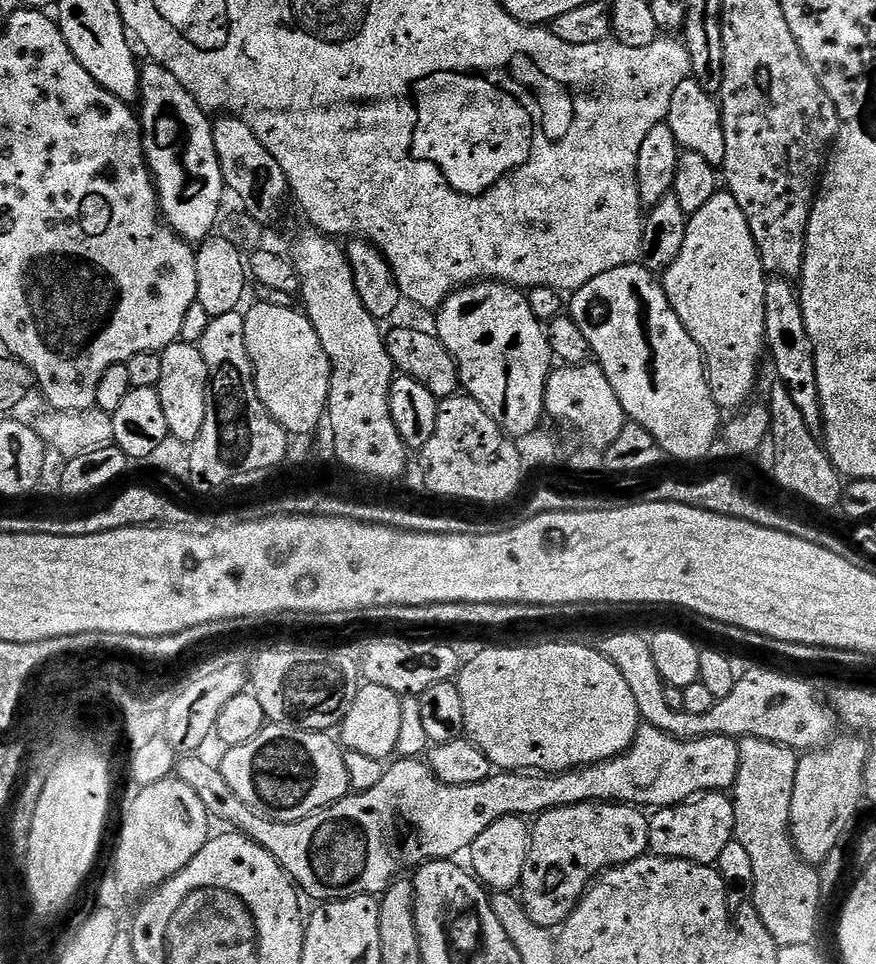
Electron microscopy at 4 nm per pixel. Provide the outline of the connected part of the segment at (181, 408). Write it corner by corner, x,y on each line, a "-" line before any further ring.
177,342
160,353
162,378
155,389
162,398
162,410
166,413
168,435
173,441
181,440
191,446
202,434
202,422
206,422
206,398
208,397
208,371
199,347
195,343

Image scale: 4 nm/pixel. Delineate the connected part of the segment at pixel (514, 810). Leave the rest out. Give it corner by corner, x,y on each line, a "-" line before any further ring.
641,723
640,728
636,732
632,747
629,748
627,752
623,752
621,756
604,760
601,764
587,764
584,768
573,768
571,772
558,772
555,774
525,774
524,772
501,771
499,774
488,776
482,782
467,784
466,786
454,786
453,784
442,783
442,781
433,774
431,767
429,767
423,759
400,758
395,761
397,764
389,763
387,767
385,767
384,773
382,774
382,782
378,782
378,786
374,786
374,790
352,792
349,795
343,796
336,804
331,804
328,808
318,810
313,816
307,816
298,822
278,822
277,820
268,819
267,816
263,816
260,812
255,812
250,806
246,806
246,802
242,802
242,798
238,798
238,794
234,794
234,790
230,790
226,778
220,773
219,767
217,767
215,763
211,764
210,761
199,760
199,758
200,756
196,754
185,755
183,759
177,763
174,772
178,779
182,782
186,782
186,786
190,786
190,790
194,790
194,794
198,794
198,798
202,798
202,806
206,806
209,817
216,819
217,816
217,818
224,823
224,826
247,836
248,839
256,844
261,844
262,847
283,866
288,877
292,879
297,889
299,889
305,897
313,896
316,902
327,902
329,900
345,900
351,896
379,897
381,894
387,892
389,884
397,879
398,873
396,873
396,871
400,868
400,855
402,855
403,852
405,862
412,864
411,866
419,866
430,860
452,860
456,858
459,852
467,853
469,849
471,849
472,843
478,838
478,834
482,834
482,830
486,830
486,826
498,822
498,818
502,818
503,816
535,818
539,816
540,813
549,812
555,808
565,808
571,804
591,804
593,802
635,804
637,806
643,806
648,810
659,810
661,808
673,808
675,804
683,804
691,801
693,798
699,797
706,792
727,793
729,790
735,789
736,786
738,770
740,769
740,745
731,736
703,736
697,740
679,740
673,736
666,735
662,730
658,730
654,726

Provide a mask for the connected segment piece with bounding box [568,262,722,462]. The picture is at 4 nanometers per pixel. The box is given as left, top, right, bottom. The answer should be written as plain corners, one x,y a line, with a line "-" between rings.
643,263
623,264
596,275
571,295
568,312
591,344
595,361
606,374
625,415
654,435
665,455
680,462
696,462
712,450
722,428
722,410
713,400
701,348
670,306
657,275

